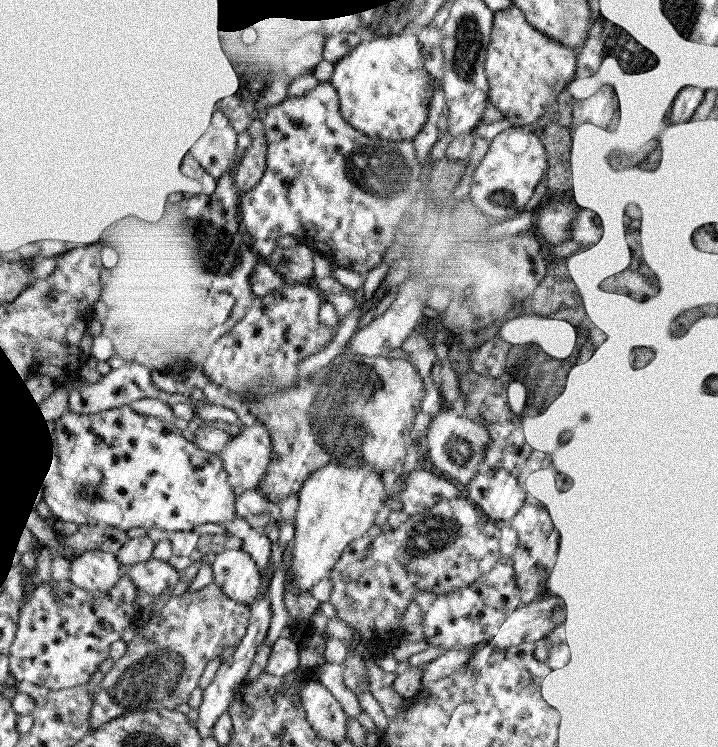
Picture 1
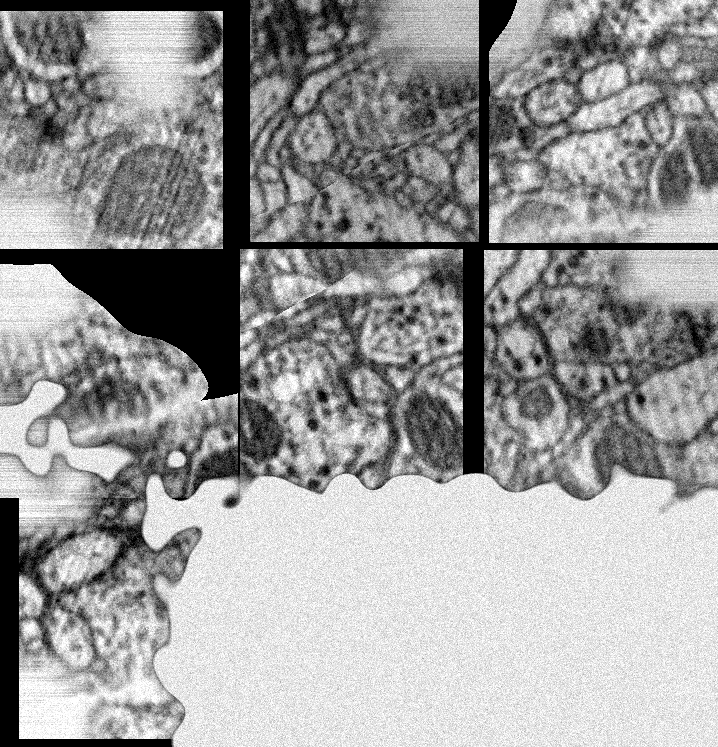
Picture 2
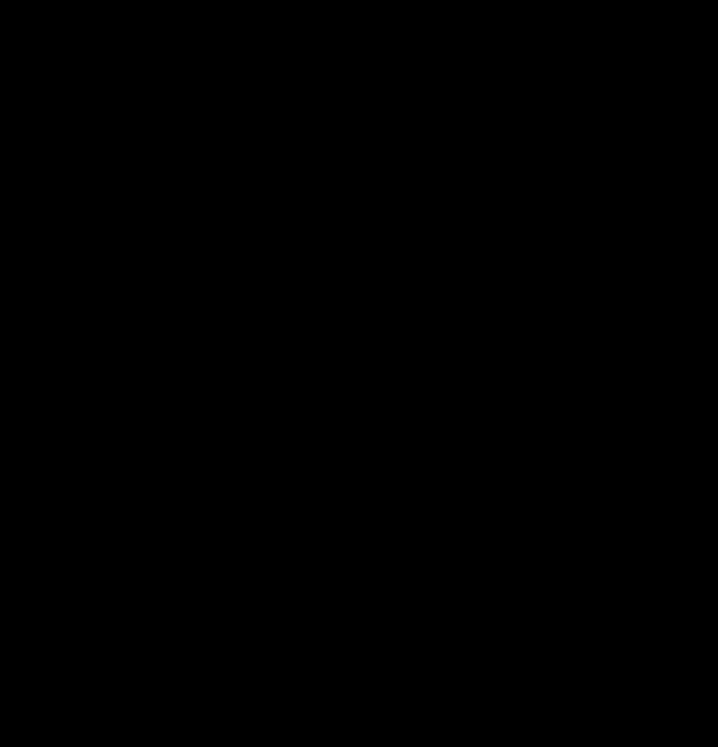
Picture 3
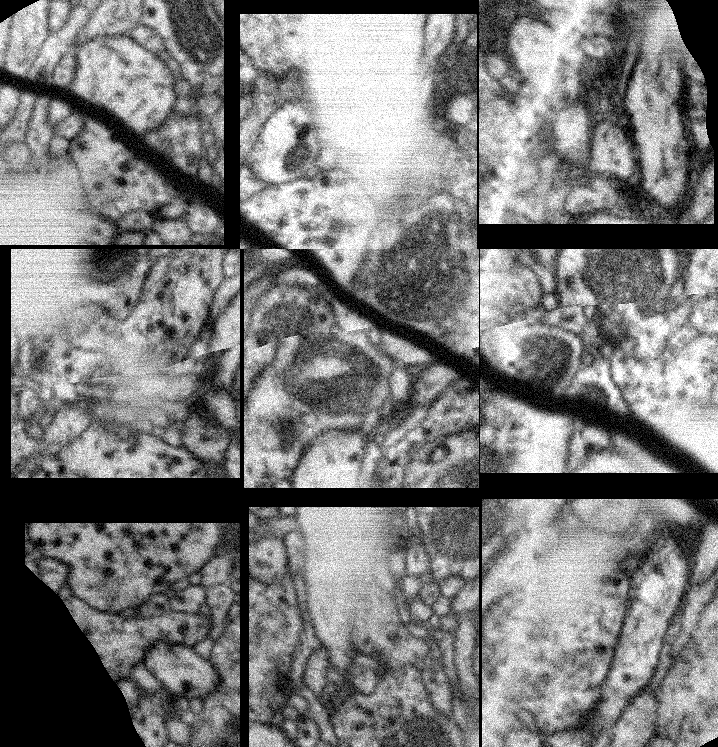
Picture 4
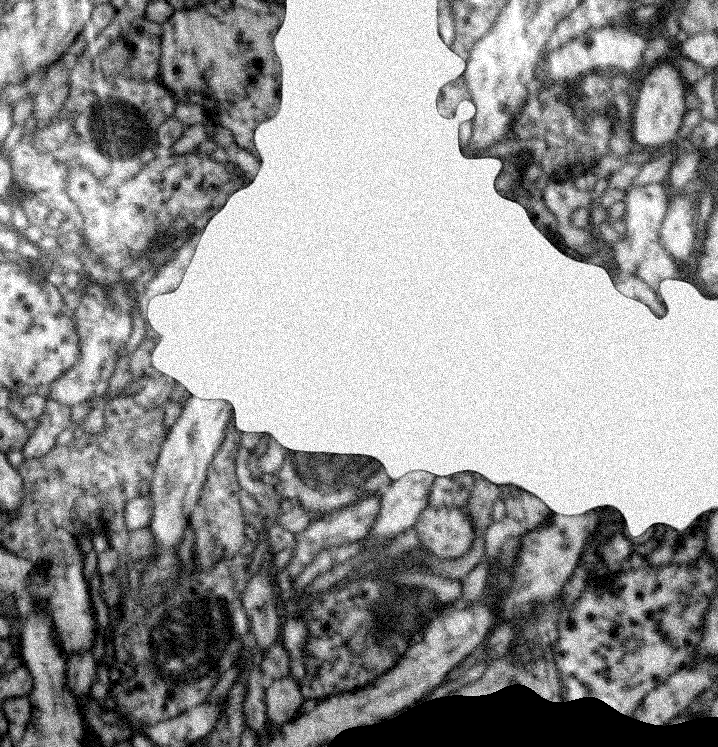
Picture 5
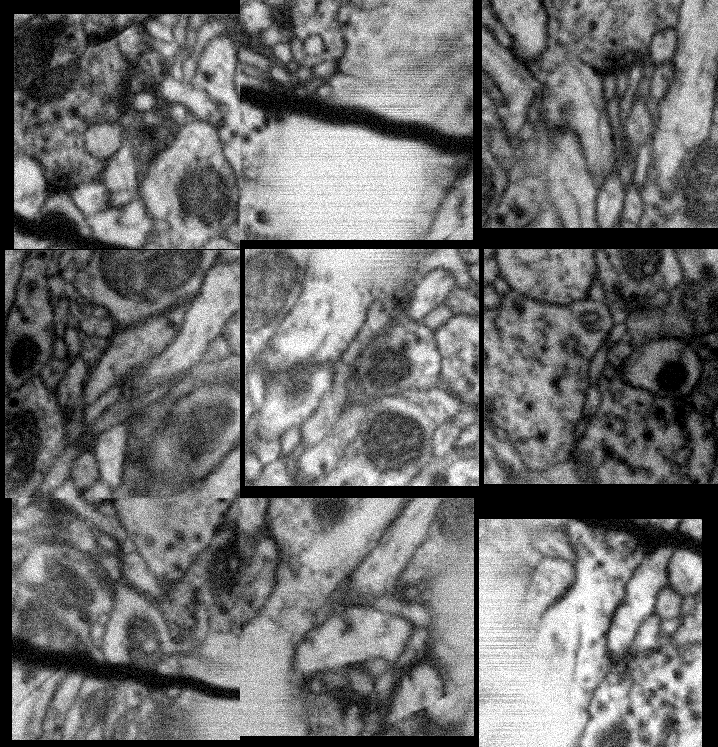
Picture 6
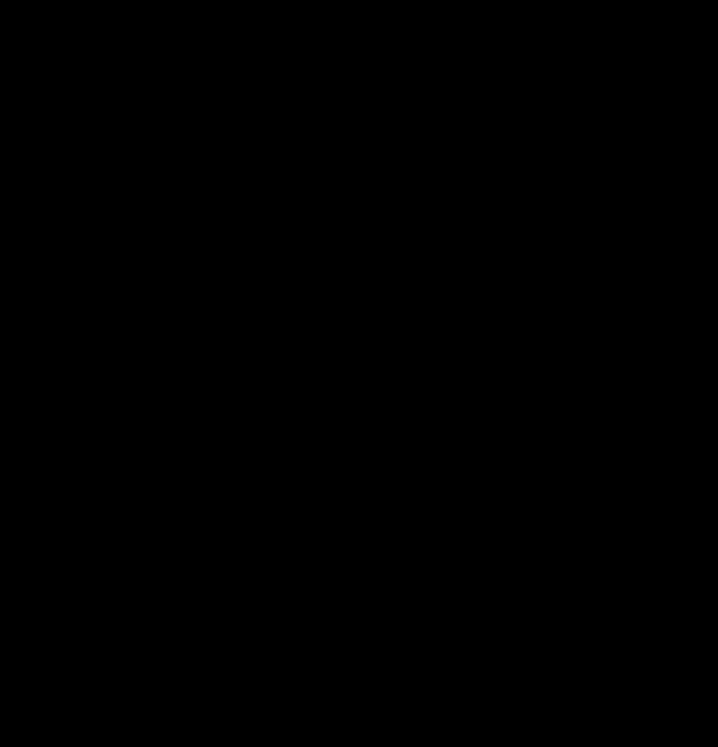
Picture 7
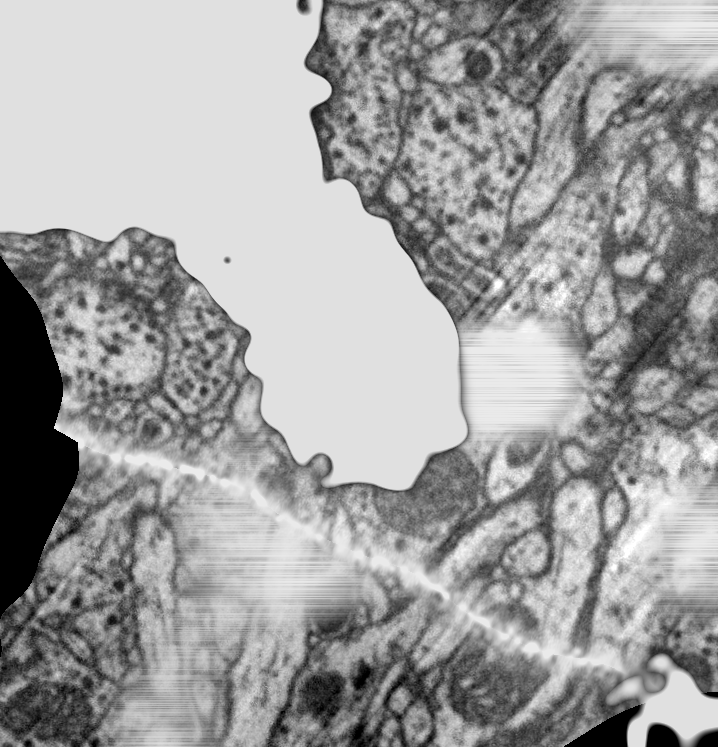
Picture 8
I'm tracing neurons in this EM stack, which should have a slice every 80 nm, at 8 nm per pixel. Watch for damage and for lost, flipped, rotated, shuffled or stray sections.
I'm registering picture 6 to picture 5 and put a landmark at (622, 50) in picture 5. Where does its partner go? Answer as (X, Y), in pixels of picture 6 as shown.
(381, 638)

